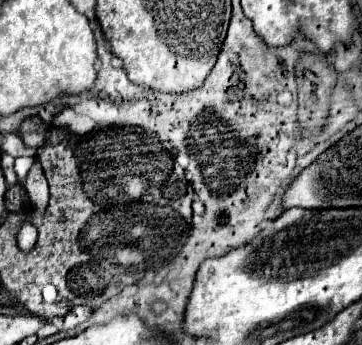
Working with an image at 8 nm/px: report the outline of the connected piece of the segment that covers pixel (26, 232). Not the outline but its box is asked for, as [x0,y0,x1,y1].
[18,224,36,250]

